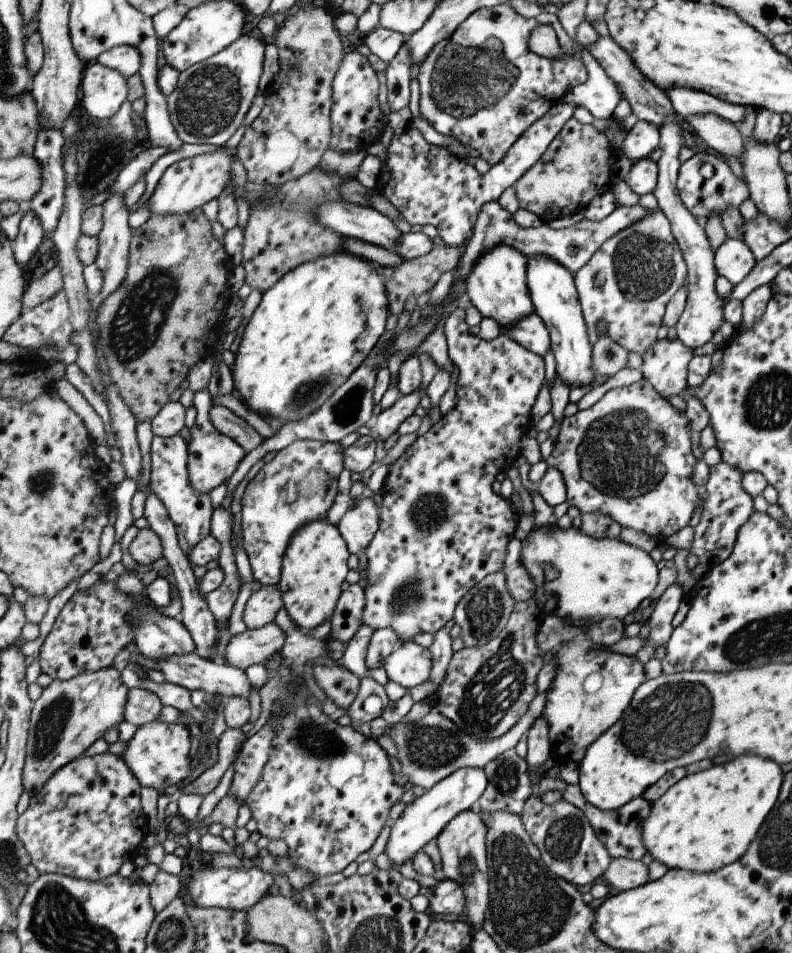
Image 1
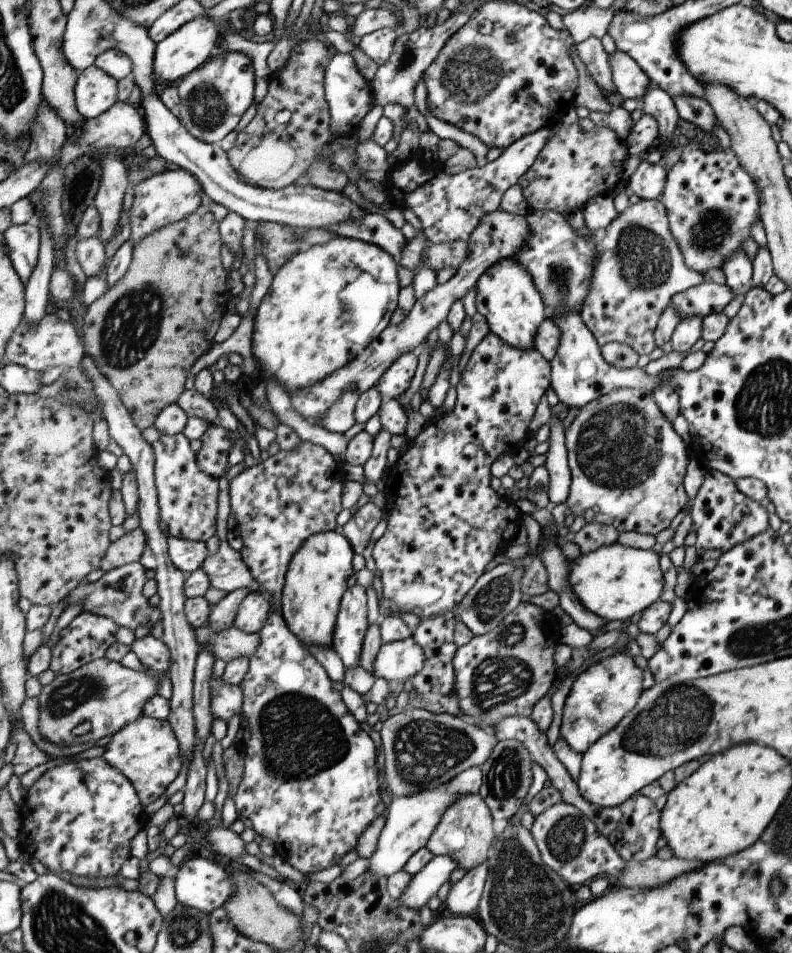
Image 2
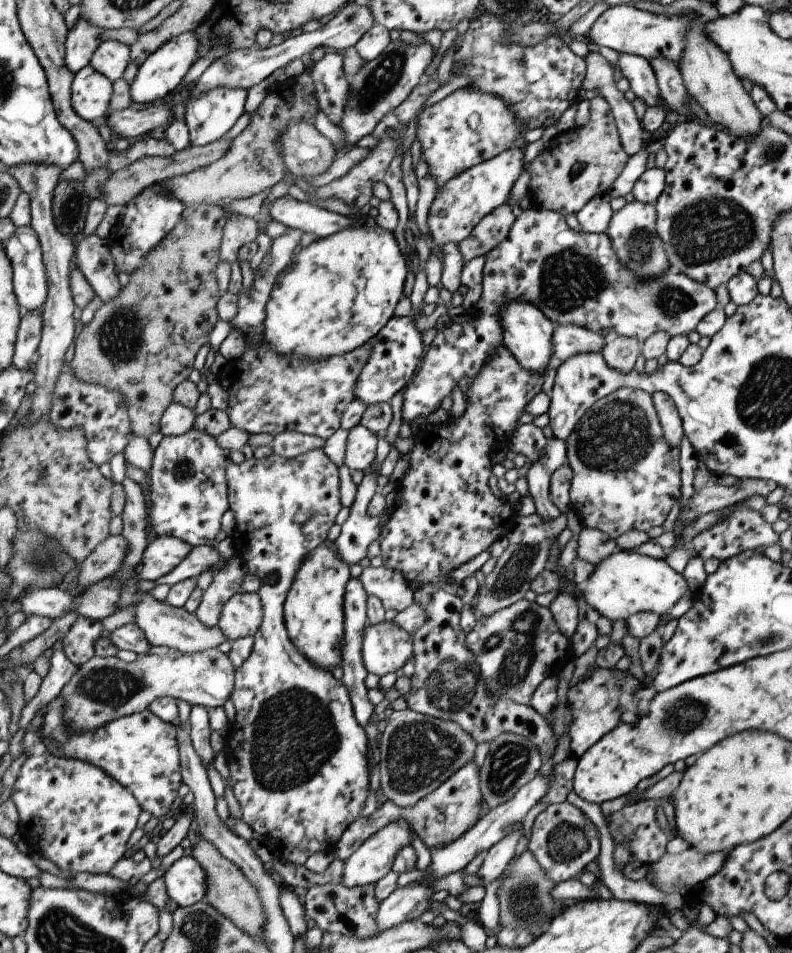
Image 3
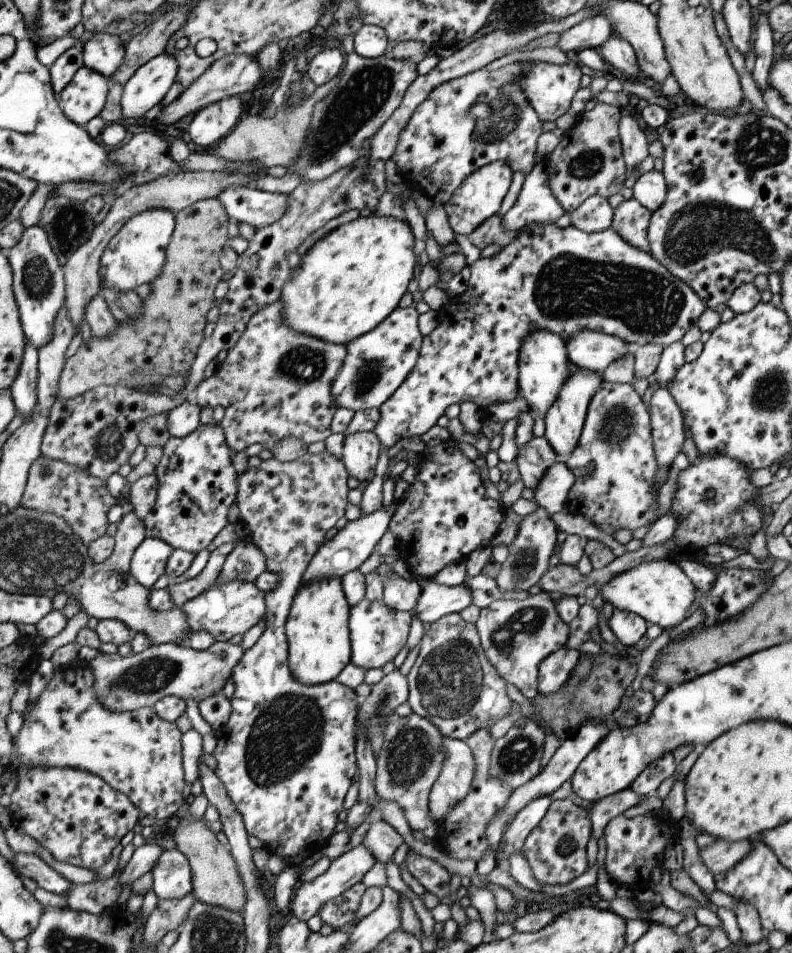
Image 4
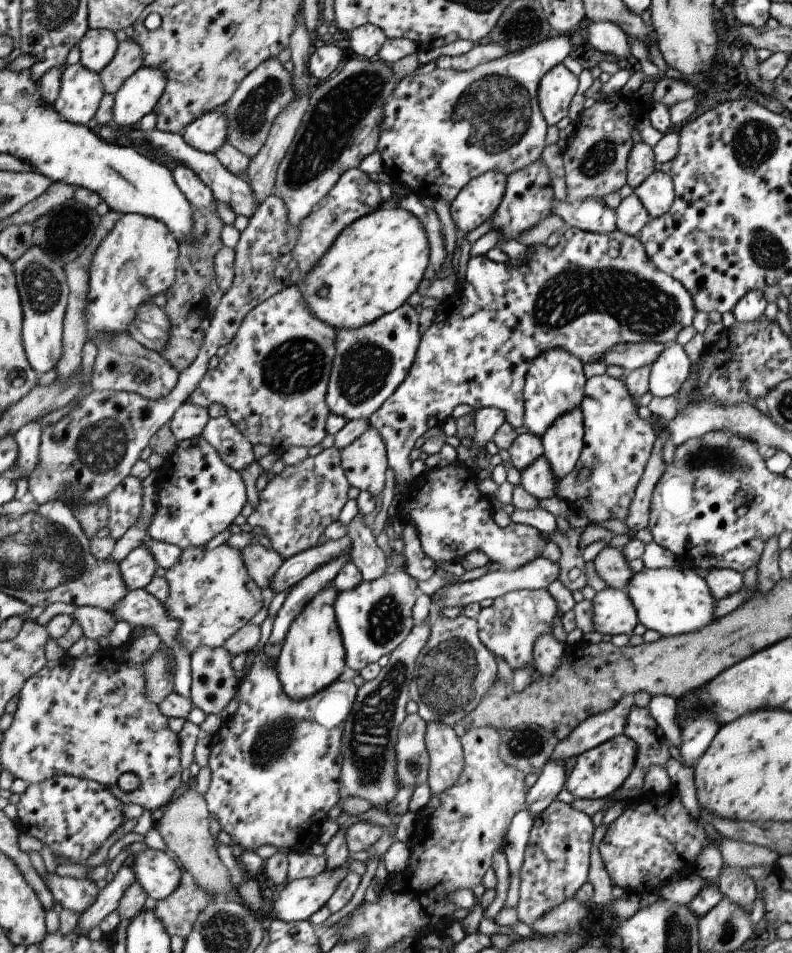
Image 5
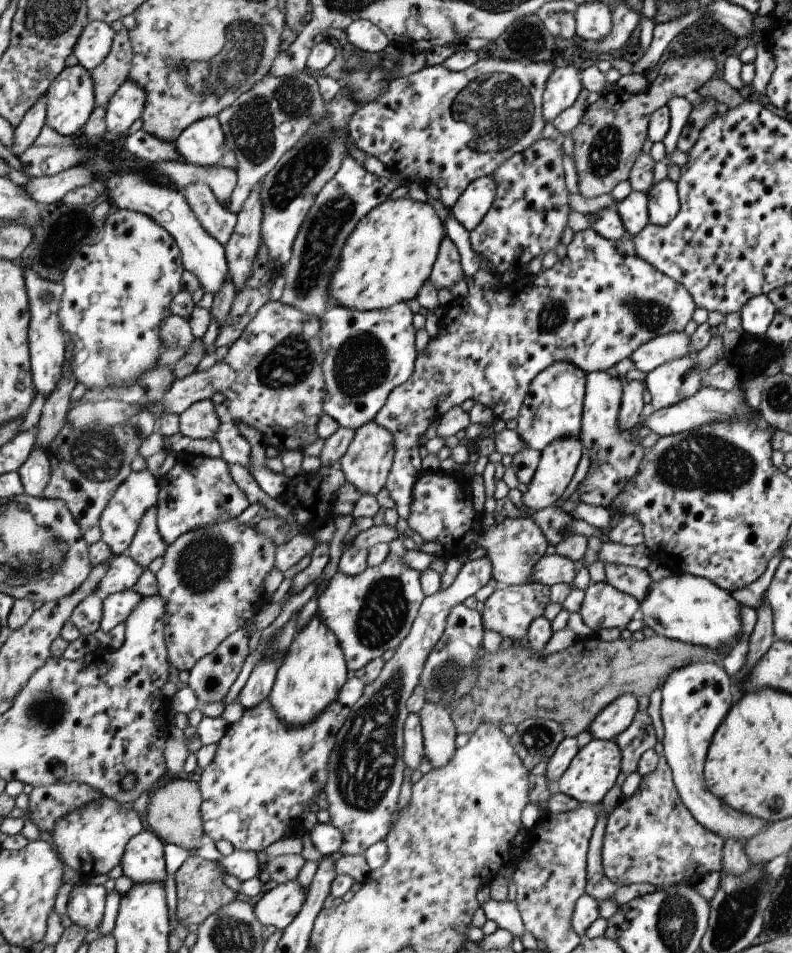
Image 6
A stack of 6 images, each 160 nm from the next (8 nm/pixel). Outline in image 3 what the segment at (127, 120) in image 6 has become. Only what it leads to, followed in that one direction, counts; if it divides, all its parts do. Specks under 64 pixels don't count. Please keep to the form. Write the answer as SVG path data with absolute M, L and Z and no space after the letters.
M193 31L167 39L140 64L130 86L130 97L137 104L153 104L175 96L178 84L183 80L192 62L198 58L200 44Z

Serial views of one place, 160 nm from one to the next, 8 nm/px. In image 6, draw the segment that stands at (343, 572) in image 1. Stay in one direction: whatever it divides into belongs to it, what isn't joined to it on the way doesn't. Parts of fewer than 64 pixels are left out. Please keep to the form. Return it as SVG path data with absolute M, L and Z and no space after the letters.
M317 612L292 638L274 676L268 701L275 714L288 725L304 725L336 699L347 676L343 653L335 635L321 622Z

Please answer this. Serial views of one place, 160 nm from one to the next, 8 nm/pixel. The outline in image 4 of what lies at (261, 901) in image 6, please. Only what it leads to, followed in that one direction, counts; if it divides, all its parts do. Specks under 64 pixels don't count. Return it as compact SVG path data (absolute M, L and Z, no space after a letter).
M361 844L333 859L323 874L314 878L311 882L297 885L288 906L288 909L293 914L292 916L303 922L307 922L309 919L316 917L316 912L326 900L339 896L354 884L359 883L363 875L373 866L375 861L373 853L370 853L366 849L366 846Z

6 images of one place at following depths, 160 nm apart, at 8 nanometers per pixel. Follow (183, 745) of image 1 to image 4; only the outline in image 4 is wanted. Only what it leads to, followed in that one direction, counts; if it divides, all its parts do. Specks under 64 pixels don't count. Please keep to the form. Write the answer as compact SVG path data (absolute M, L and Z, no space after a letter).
M78 660L55 669L53 678L37 698L29 715L23 715L23 726L15 738L15 749L21 767L71 767L99 775L116 791L127 795L131 804L147 816L164 822L182 803L183 769L180 755L180 736L174 722L161 720L155 711L143 707L134 711L108 711L98 703L92 690L93 677L87 662Z

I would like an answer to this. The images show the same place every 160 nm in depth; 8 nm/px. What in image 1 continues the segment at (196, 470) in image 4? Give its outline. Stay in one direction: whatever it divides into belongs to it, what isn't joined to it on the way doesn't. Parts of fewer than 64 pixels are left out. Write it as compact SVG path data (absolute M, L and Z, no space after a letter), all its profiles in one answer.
M179 434L171 437L157 437L150 444L150 480L148 488L156 498L159 498L161 506L165 508L168 518L174 525L176 540L181 552L187 554L203 538L210 535L210 520L213 508L207 494L195 492L189 486L187 479L187 446Z

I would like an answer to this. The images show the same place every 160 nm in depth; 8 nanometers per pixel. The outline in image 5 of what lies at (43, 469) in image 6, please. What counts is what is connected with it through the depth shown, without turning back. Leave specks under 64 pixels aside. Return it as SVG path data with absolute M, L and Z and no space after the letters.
M37 419L22 426L16 434L20 455L17 465L22 468L24 475L30 479L30 472L37 468L42 443L42 420Z

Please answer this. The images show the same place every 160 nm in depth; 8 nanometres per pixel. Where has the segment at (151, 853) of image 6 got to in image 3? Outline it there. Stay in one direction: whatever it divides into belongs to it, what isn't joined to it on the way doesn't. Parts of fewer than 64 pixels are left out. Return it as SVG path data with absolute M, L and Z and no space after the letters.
M190 854L173 861L164 872L162 882L167 896L177 907L188 907L204 900L205 871Z

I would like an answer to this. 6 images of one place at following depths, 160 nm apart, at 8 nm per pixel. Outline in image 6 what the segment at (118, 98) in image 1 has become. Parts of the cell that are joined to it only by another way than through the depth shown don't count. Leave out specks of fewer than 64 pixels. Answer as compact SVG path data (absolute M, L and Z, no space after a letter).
M79 64L67 67L50 86L47 96L47 126L65 136L77 132L95 107L90 71Z

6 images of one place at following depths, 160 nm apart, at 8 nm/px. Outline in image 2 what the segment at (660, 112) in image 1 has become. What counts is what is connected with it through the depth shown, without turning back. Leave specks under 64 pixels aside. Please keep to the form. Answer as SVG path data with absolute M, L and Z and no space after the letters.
M617 48L608 54L608 67L616 92L623 99L641 101L650 83L641 67L625 51Z

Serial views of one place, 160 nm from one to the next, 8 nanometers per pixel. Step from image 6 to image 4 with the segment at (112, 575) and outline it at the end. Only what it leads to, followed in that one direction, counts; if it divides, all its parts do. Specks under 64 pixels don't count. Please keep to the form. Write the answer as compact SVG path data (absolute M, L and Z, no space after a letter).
M145 537L130 558L131 576L145 588L149 588L164 573L172 548L164 540Z

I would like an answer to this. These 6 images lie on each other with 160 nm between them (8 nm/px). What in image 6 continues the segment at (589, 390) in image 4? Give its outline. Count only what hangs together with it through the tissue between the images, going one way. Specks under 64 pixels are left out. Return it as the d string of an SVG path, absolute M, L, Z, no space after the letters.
M574 436L555 438L554 441L544 446L539 453L539 462L533 473L533 478L526 485L527 491L525 494L521 494L523 504L534 512L553 505L559 496L563 494L563 490L567 488L567 484L569 484L569 480L571 480L571 476L575 472L575 466L578 464L582 452L582 444Z

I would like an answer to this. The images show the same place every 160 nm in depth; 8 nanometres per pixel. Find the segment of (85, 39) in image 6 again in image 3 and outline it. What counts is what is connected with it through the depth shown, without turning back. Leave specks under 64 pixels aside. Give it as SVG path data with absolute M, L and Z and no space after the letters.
M115 40L101 41L94 48L88 64L111 82L117 81L125 66L130 64L130 47Z

